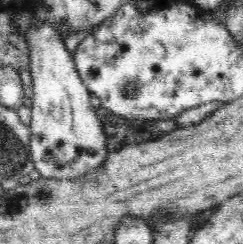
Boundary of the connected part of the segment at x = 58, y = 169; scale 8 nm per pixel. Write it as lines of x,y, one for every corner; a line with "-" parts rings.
32,20
32,26
24,35
29,47
28,70
33,87
29,141
33,166
41,177
47,179
84,176
86,172
100,168
109,154
100,117
90,105
88,89
84,87
72,54
54,30
54,25

